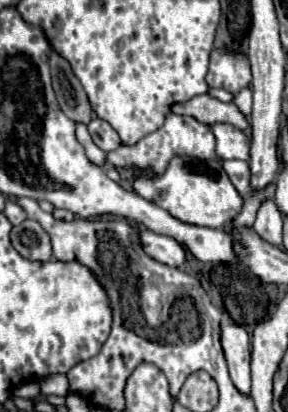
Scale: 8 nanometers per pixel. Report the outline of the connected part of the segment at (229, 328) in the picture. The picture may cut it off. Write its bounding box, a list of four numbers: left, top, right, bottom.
[221,317,251,393]

